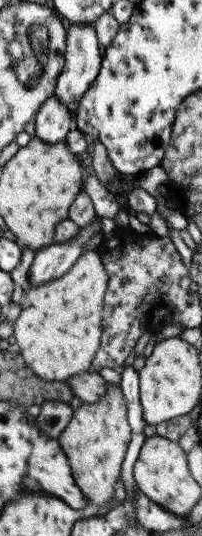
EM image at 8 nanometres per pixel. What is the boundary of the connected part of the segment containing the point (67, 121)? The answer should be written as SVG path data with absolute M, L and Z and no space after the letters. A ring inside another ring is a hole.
M50 96L37 112L35 135L45 143L65 142L66 134L72 128L73 116L56 96Z

